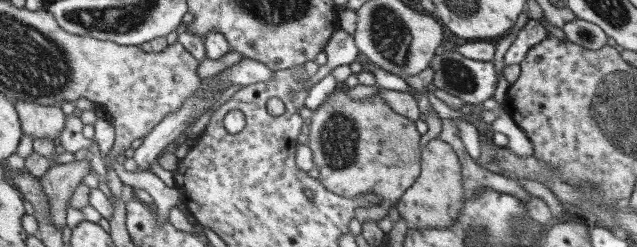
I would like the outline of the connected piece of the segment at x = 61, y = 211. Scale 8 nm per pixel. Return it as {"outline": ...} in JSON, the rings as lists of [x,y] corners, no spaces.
{"outline":[[[88,156],[83,161],[53,164],[40,180],[42,191],[49,200],[48,212],[59,229],[66,227],[69,200],[83,177],[87,176],[91,167],[90,159]]]}

